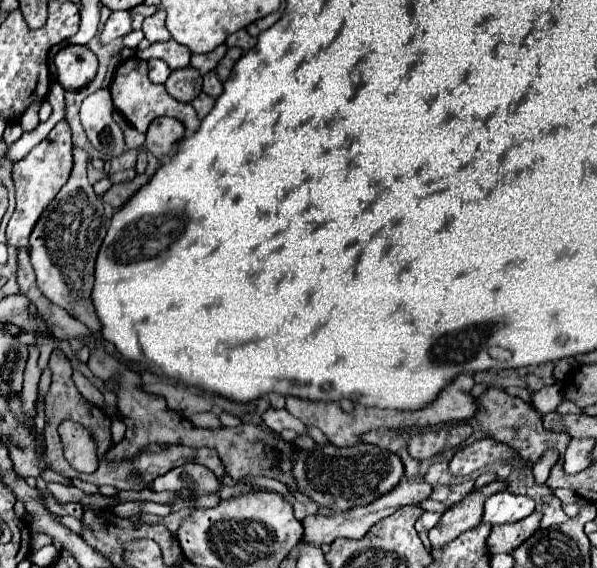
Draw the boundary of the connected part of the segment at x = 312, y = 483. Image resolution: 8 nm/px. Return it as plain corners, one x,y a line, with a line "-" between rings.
358,443
354,447
322,445
314,451
302,451
294,465
294,477
302,493
312,497
322,507
344,513
358,505
368,505
390,493
402,479
404,465
398,455
380,449
378,445

